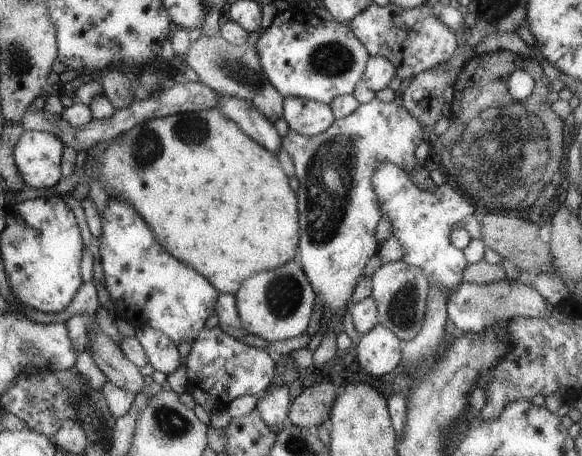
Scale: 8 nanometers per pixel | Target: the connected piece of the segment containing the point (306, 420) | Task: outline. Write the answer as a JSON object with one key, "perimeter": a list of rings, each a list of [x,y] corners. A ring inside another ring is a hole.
{"perimeter":[[[315,384],[303,390],[289,408],[290,424],[307,430],[323,424],[328,426],[331,406],[337,396],[333,384]]]}

